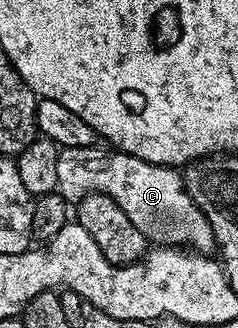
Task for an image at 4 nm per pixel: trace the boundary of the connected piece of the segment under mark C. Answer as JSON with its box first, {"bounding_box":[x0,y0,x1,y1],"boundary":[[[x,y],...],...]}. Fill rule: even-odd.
{"bounding_box":[57,146,215,255],"boundary":[[[68,146],[59,149],[57,161],[57,193],[67,203],[77,204],[85,194],[107,194],[115,204],[140,228],[147,243],[159,247],[189,248],[209,255],[215,249],[212,224],[188,196],[183,175],[173,166],[157,166],[131,154],[98,150],[89,146]]]}

